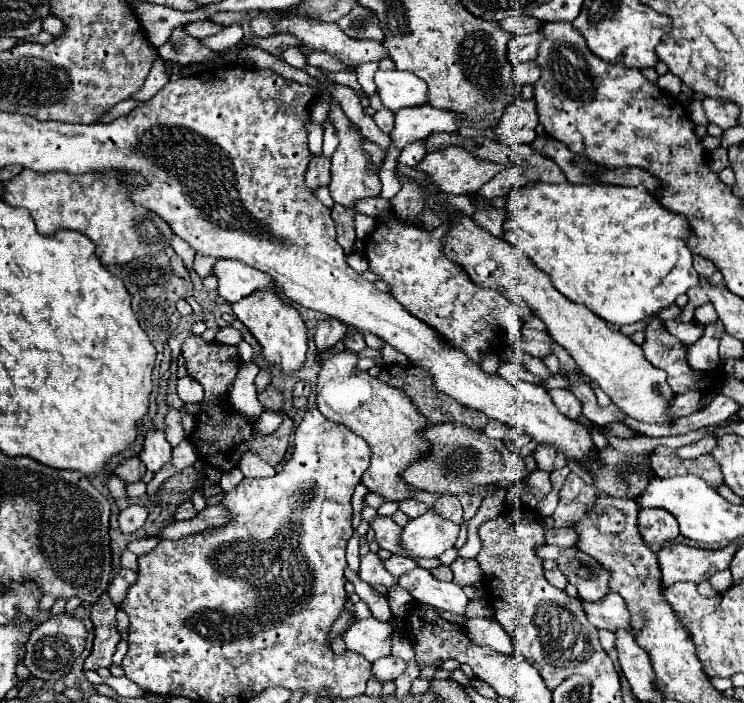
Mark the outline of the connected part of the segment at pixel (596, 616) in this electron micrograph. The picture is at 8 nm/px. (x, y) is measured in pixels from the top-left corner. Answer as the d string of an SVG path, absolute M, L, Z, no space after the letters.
M608 592L604 598L600 598L600 602L580 602L588 622L592 622L596 628L606 628L612 632L618 628L628 628L634 634L624 600L616 592Z

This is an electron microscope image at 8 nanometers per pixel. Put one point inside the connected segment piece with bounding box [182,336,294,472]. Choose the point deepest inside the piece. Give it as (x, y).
(222, 435)

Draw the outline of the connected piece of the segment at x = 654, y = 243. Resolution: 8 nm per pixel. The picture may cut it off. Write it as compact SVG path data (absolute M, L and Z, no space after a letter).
M534 182L534 184L526 184L520 186L520 190L512 190L508 194L506 200L506 222L504 222L504 234L502 238L512 242L516 248L520 248L542 272L546 272L554 284L554 288L568 296L572 302L576 304L584 304L588 310L592 310L594 314L598 314L602 320L606 320L612 326L624 326L624 324L634 324L646 316L652 316L656 312L660 312L662 308L668 308L674 304L674 300L684 294L688 288L698 284L698 272L692 266L692 252L686 246L686 240L692 236L690 228L688 228L688 220L680 214L674 214L666 208L660 206L660 202L652 196L652 192L644 190L644 186L634 186L634 188L626 188L626 186L606 186L606 184L544 184L544 182Z

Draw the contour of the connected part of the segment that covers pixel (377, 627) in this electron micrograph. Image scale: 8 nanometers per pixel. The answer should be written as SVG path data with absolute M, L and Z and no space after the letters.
M376 618L358 620L346 628L342 640L346 650L362 654L368 662L376 662L382 656L390 654L392 646L392 626L388 622L380 622Z

